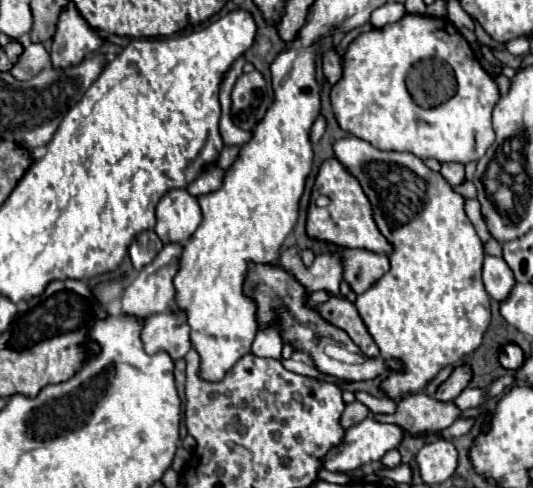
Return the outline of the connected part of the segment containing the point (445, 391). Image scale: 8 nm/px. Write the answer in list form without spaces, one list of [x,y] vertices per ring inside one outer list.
[[[457,365],[457,369],[451,371],[449,379],[437,389],[437,395],[435,395],[435,397],[437,397],[439,401],[453,401],[453,399],[469,385],[471,377],[473,377],[471,367],[467,367],[467,365]]]

